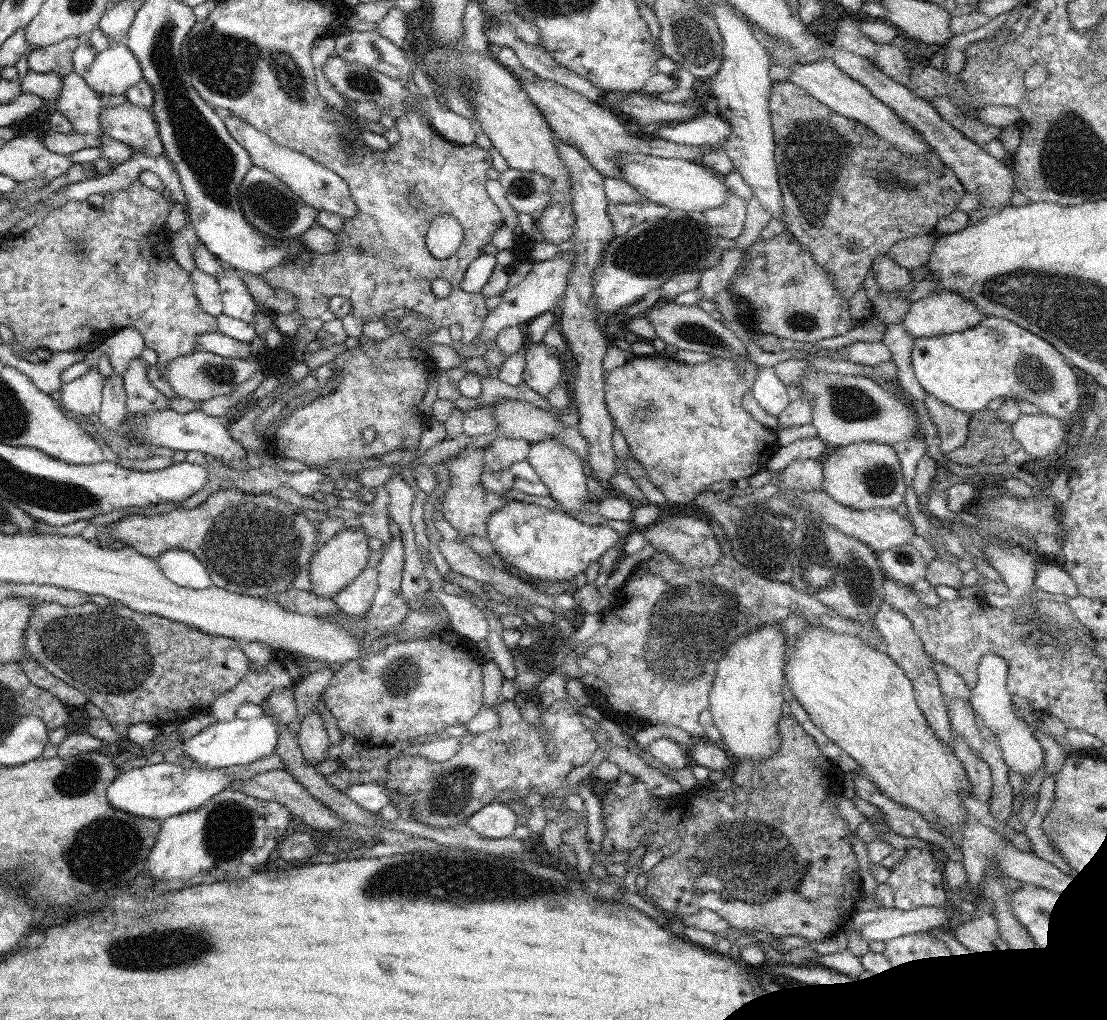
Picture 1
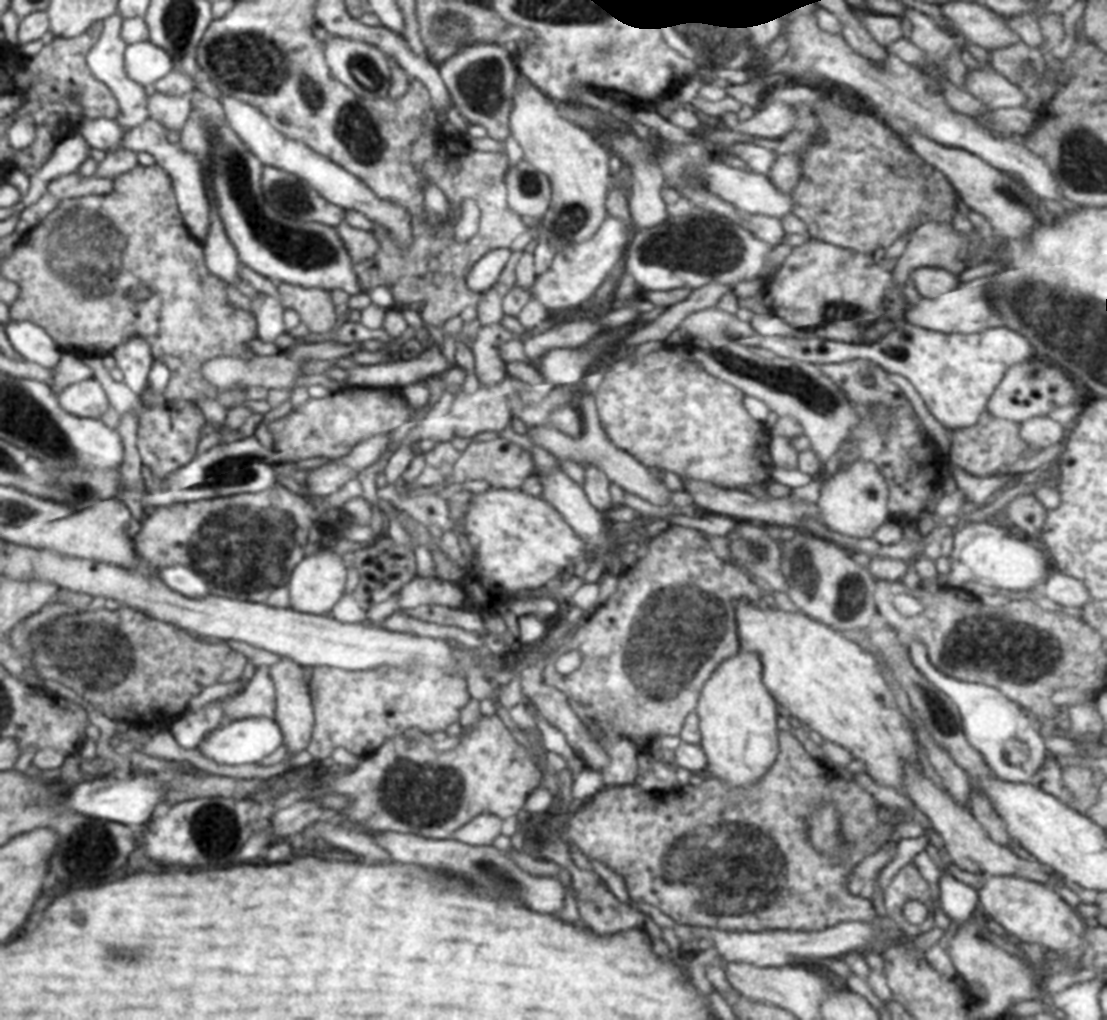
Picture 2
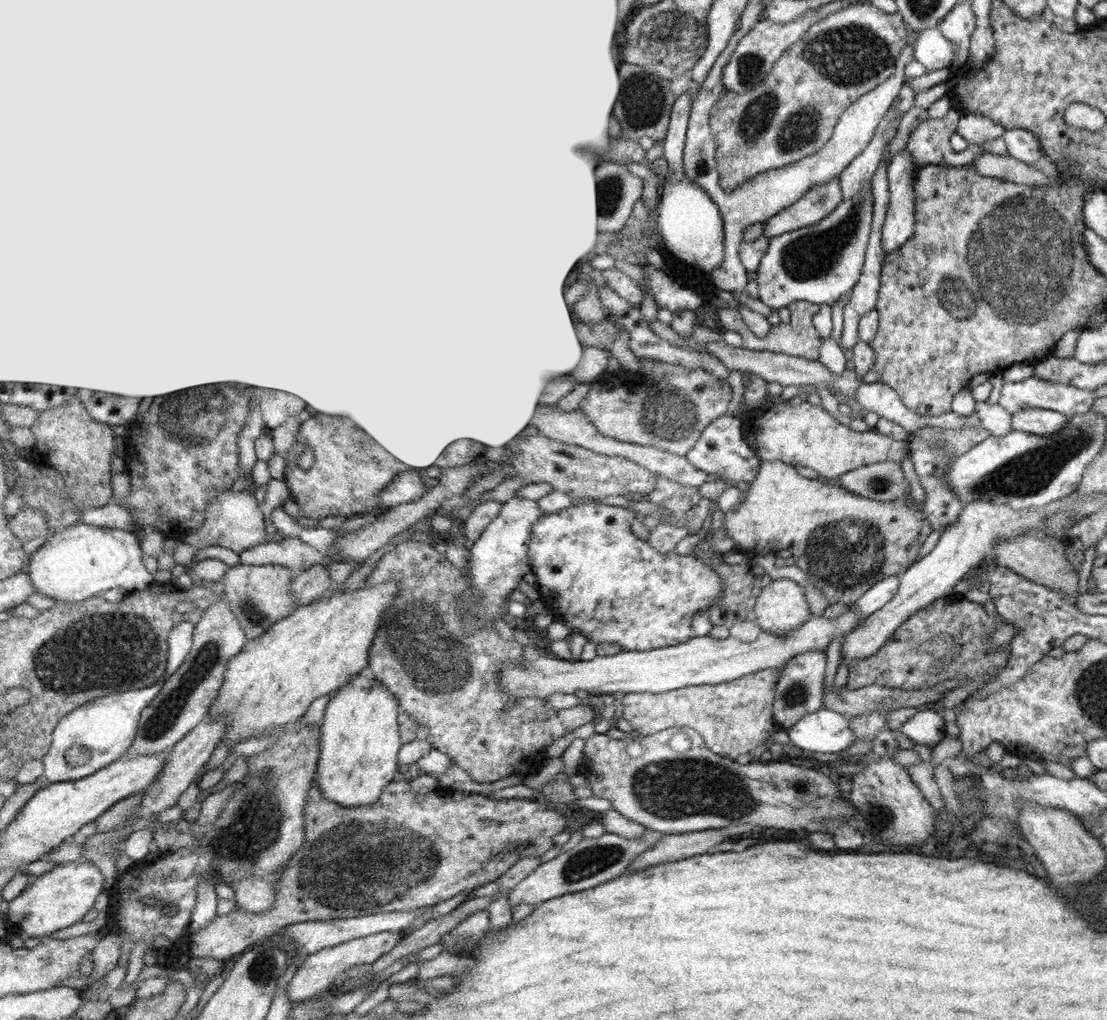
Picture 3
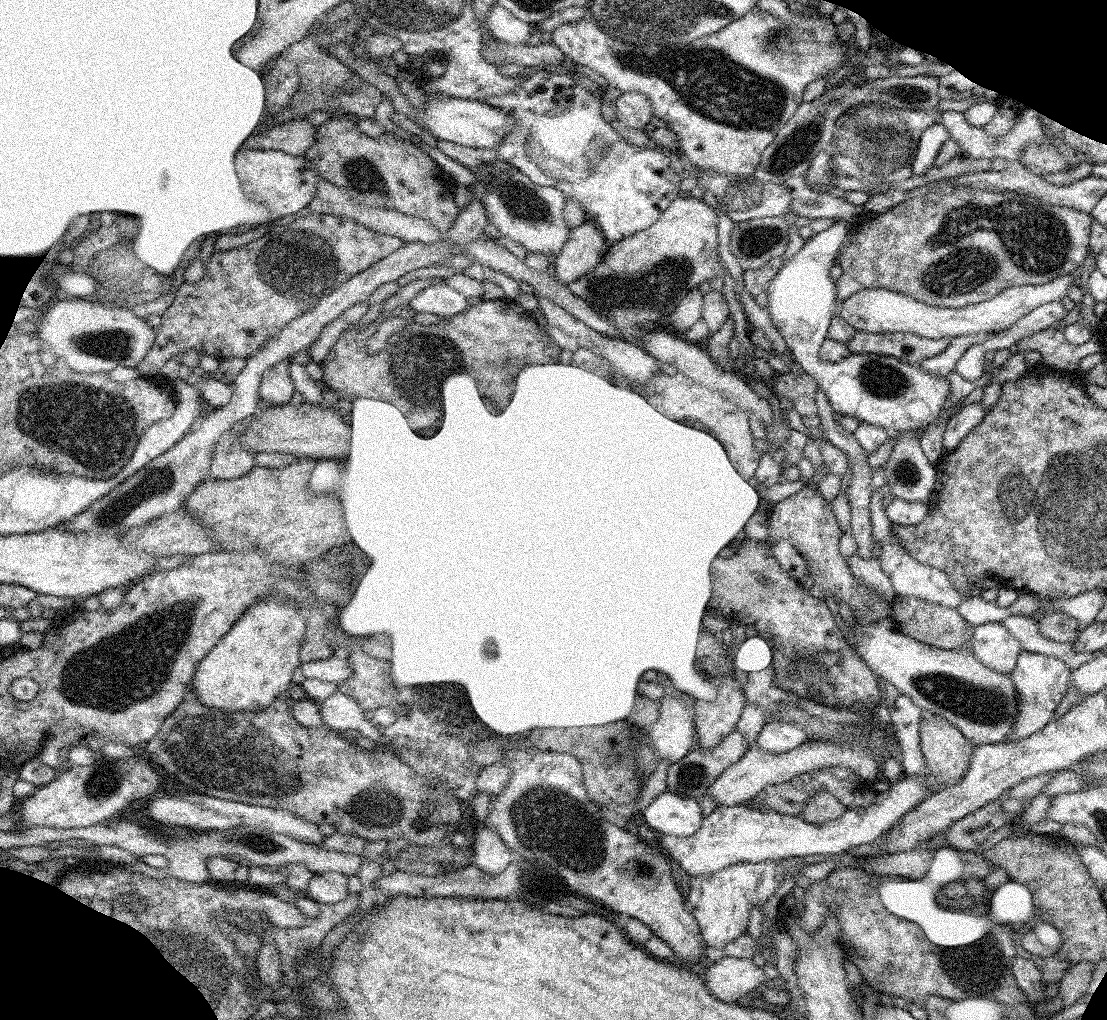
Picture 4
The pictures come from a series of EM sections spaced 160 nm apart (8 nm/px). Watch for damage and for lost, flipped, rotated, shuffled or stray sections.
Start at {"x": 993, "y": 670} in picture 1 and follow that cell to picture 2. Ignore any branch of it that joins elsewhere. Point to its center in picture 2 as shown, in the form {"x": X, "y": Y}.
{"x": 1009, "y": 745}

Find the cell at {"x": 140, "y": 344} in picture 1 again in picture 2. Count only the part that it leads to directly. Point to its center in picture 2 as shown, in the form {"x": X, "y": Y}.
{"x": 135, "y": 357}

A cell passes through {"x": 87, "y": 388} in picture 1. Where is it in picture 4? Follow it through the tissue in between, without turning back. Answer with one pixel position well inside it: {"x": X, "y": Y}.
{"x": 1039, "y": 681}

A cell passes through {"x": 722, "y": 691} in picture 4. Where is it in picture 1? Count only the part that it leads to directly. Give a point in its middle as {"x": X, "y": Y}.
{"x": 334, "y": 567}

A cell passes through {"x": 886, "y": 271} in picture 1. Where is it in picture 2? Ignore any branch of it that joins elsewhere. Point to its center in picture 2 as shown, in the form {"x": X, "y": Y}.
{"x": 930, "y": 284}

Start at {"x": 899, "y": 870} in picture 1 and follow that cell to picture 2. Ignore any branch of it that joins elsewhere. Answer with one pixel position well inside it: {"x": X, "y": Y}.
{"x": 907, "y": 884}

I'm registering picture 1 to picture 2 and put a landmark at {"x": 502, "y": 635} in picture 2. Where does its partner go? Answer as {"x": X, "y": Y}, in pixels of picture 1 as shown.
{"x": 516, "y": 632}

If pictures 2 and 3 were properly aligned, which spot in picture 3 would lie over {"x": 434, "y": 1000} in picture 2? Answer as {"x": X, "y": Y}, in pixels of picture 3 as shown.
{"x": 654, "y": 976}

